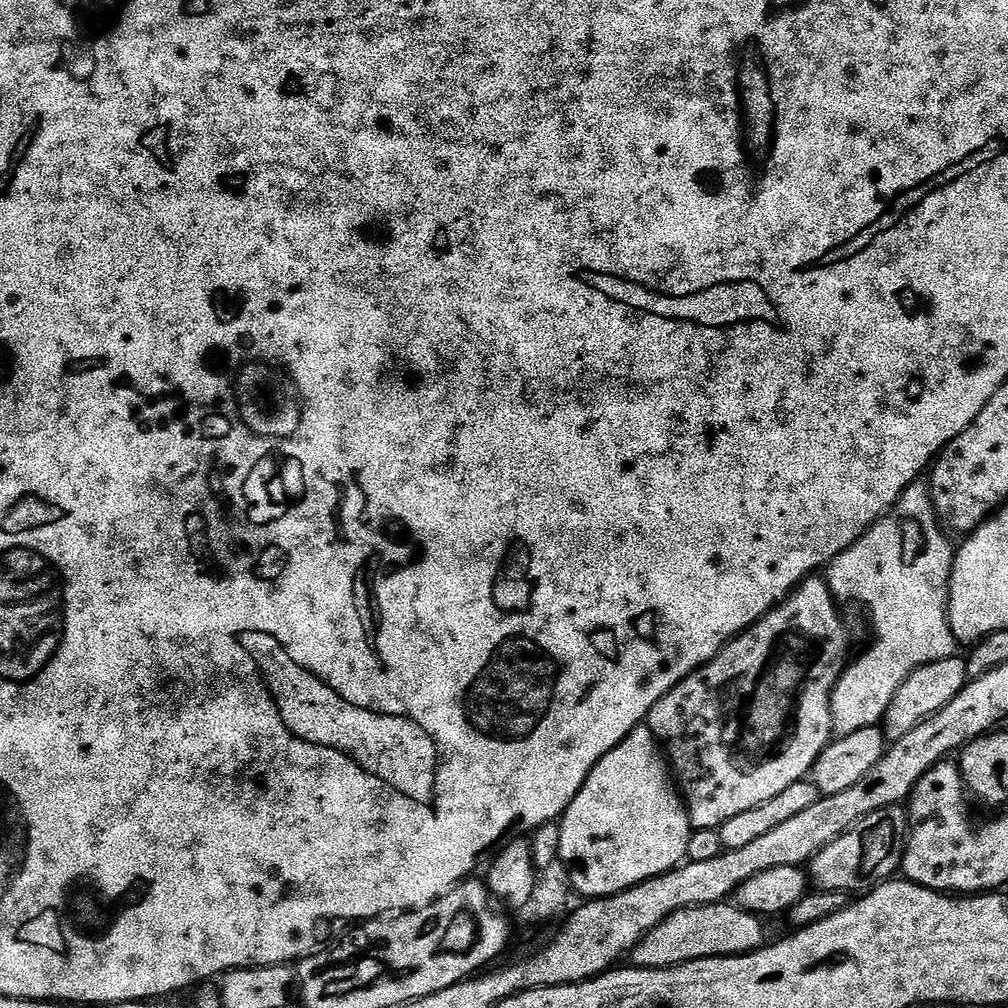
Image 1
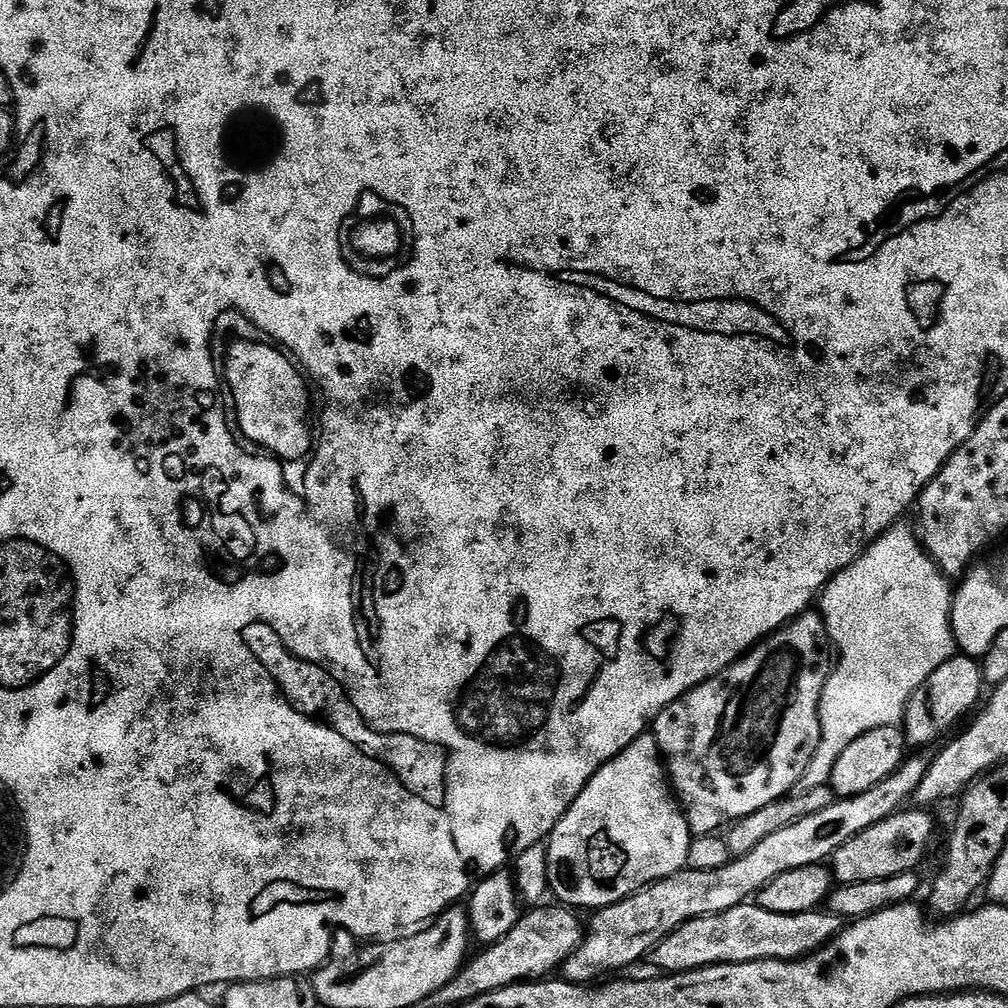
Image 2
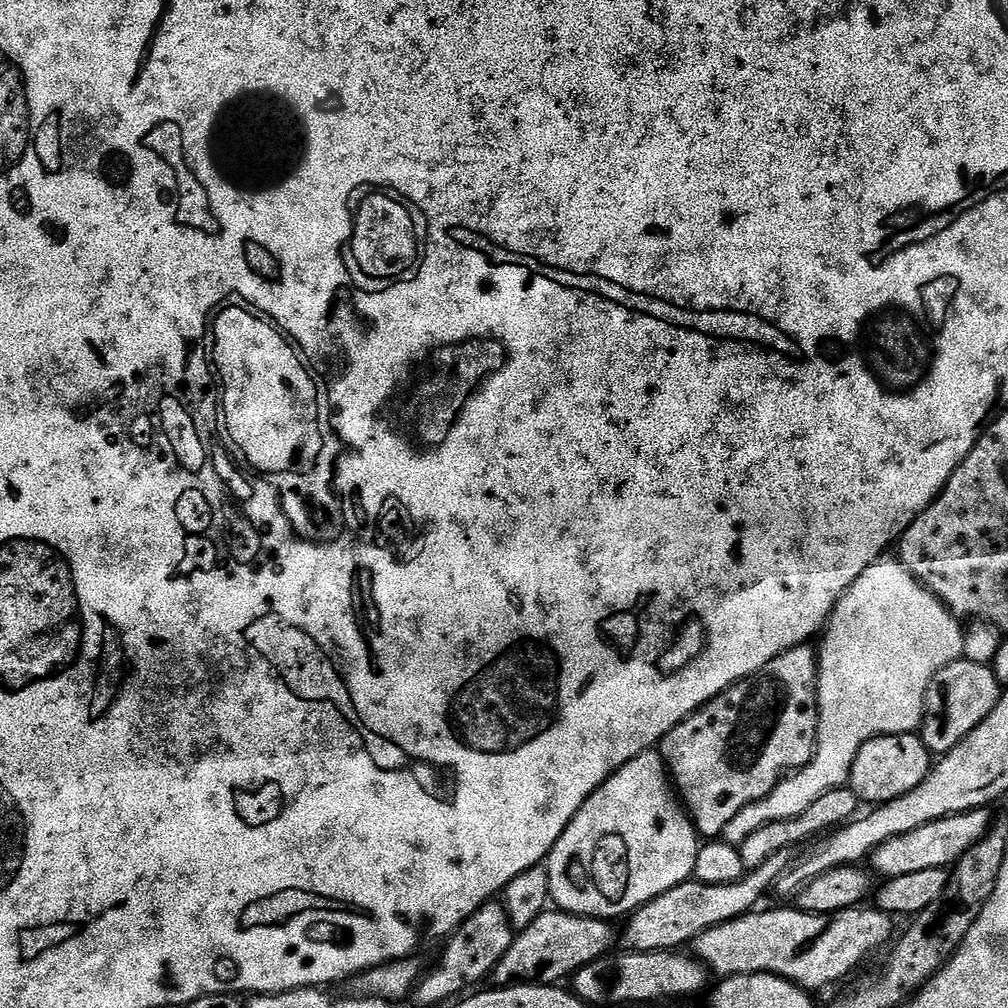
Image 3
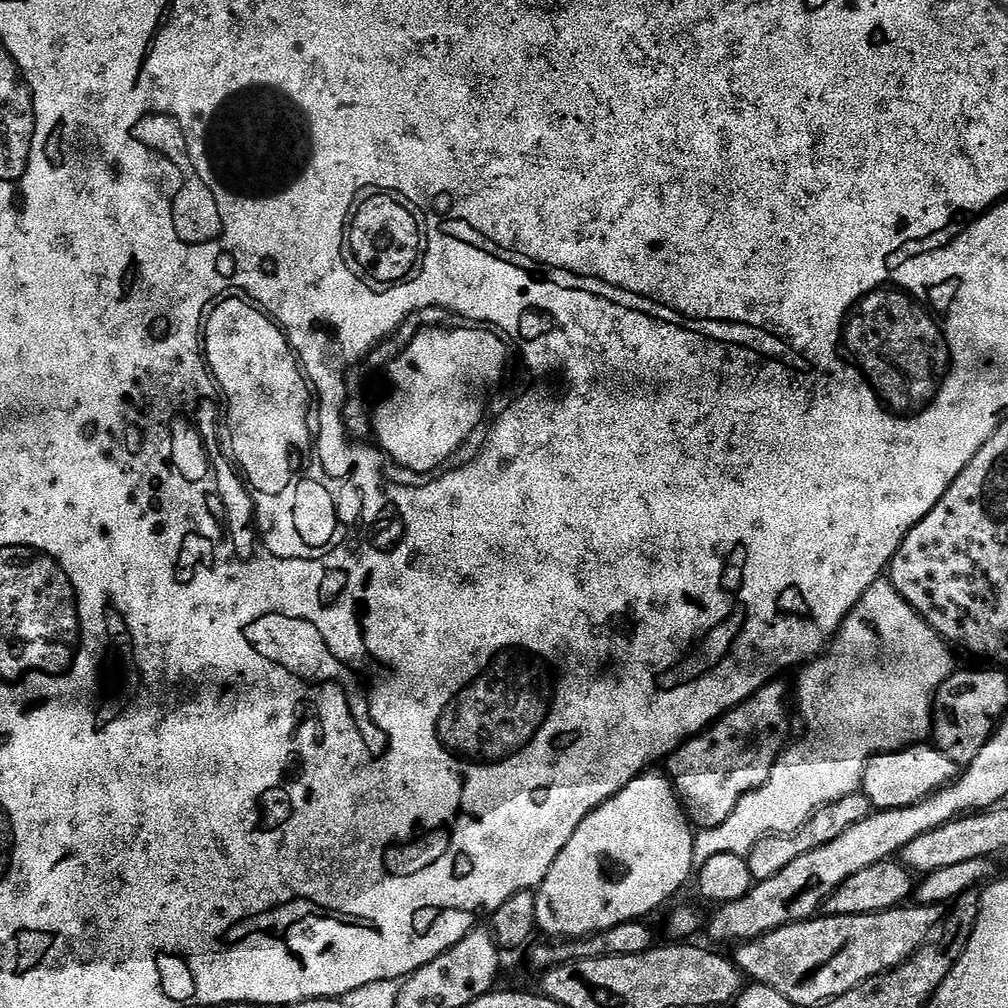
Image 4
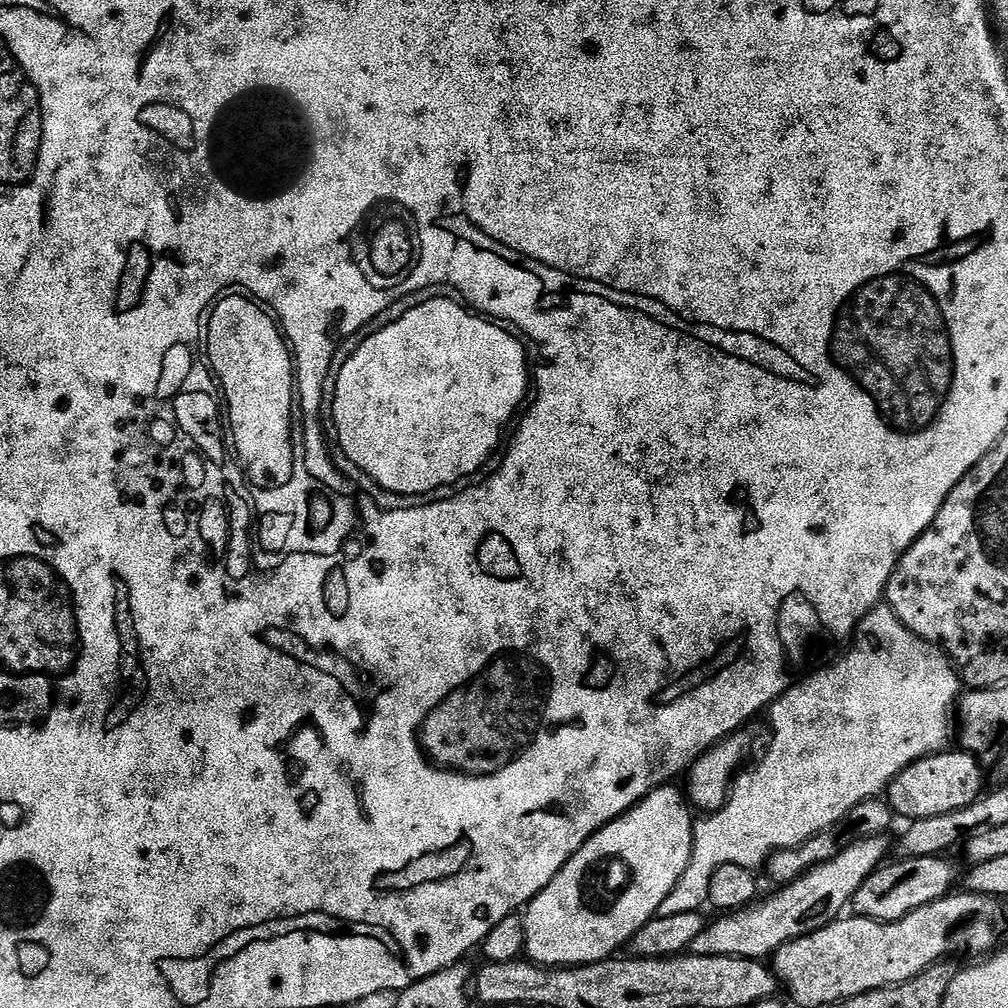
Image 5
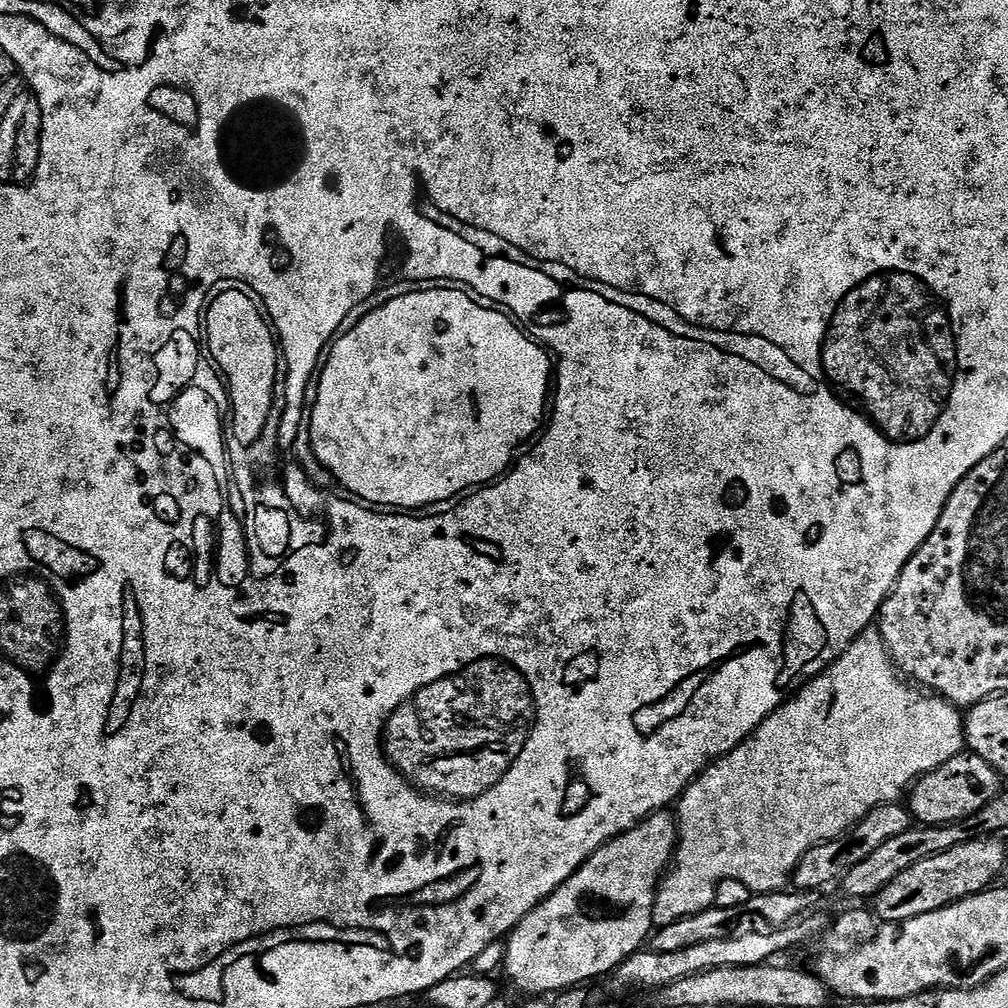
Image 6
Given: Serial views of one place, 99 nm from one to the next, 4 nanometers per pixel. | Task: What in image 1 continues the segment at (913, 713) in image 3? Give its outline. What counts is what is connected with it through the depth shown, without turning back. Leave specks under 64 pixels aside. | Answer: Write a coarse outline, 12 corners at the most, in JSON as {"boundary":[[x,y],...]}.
{"boundary":[[917,482],[827,565],[872,645],[832,692],[877,727],[911,672],[957,655],[954,544]]}

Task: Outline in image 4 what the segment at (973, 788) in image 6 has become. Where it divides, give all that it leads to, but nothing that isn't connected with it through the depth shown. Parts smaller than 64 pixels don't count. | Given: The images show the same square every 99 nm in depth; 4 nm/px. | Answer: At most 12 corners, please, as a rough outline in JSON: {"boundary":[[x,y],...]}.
{"boundary":[[921,742],[866,766],[873,809],[921,804],[962,771]]}

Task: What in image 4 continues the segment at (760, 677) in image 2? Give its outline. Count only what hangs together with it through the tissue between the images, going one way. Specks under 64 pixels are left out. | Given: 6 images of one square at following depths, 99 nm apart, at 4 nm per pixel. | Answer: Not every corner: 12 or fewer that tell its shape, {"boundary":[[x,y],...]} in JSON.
{"boundary":[[769,682],[691,736],[666,772],[697,829],[722,826],[789,743]]}

